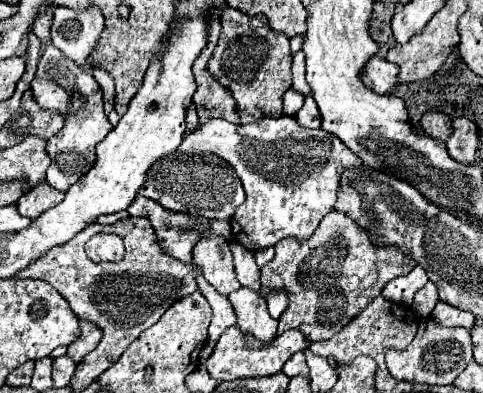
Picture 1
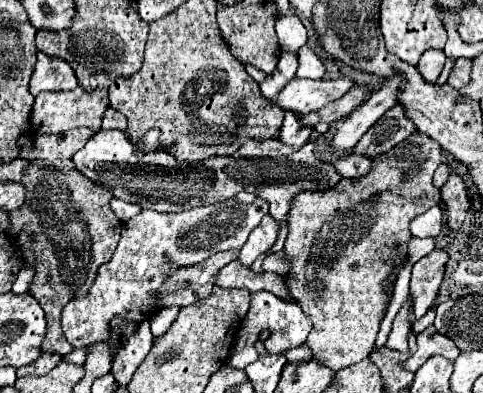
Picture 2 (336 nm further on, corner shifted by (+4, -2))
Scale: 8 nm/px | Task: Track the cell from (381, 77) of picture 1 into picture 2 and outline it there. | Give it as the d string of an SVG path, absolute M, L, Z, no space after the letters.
M338 77L338 79L292 79L276 97L276 105L282 109L300 111L300 115L312 113L322 109L324 105L340 99L350 87L354 87L354 81L350 77Z

